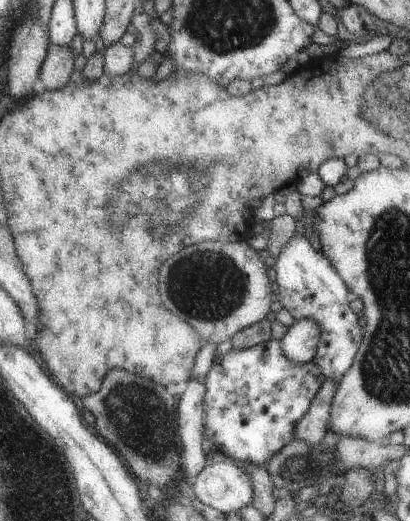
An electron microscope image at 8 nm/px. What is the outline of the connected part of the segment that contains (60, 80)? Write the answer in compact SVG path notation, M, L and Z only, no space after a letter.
M48 45L48 54L42 63L38 87L42 89L58 89L64 86L72 76L74 61L77 55L70 46Z

